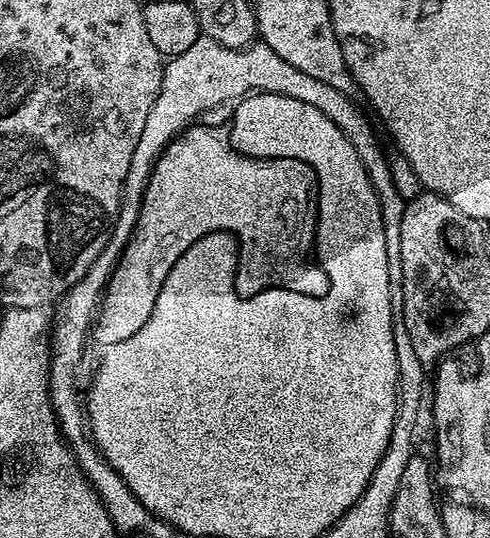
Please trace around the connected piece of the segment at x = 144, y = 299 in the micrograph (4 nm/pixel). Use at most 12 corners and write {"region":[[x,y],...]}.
{"region":[[194,123],[161,152],[91,330],[131,339],[178,259],[323,297],[317,176]]}

